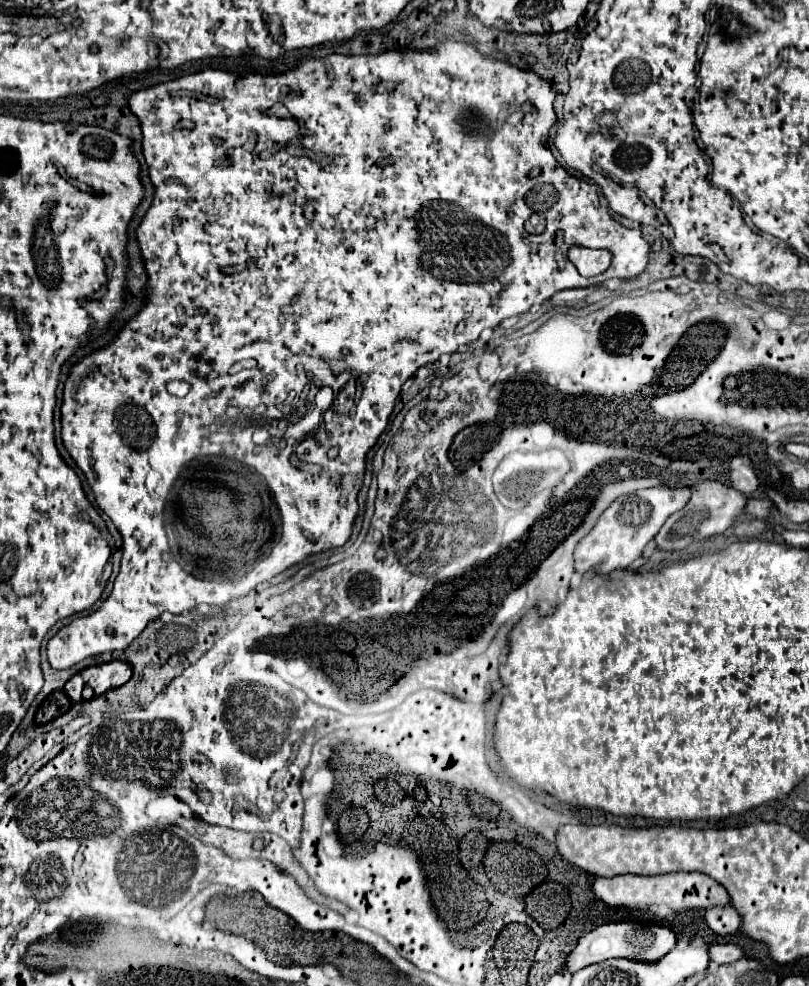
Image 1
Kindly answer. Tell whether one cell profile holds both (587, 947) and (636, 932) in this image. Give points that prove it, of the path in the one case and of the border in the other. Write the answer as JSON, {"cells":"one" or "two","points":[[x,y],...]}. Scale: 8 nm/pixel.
{"cells":"one","points":[[586,943]]}

